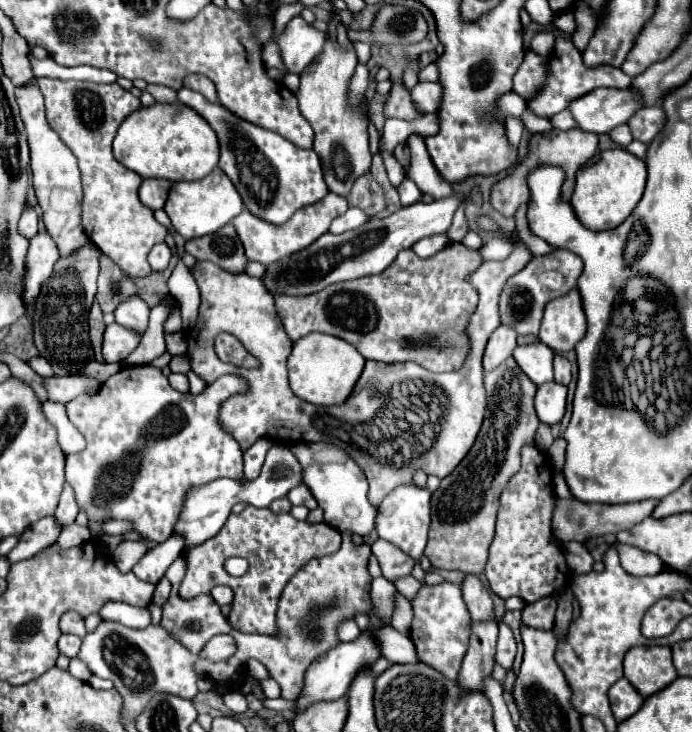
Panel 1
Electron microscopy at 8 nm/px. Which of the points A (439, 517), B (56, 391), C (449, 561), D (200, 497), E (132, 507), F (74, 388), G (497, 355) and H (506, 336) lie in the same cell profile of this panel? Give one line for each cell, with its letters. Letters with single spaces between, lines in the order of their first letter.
A C
B F
D
E
G H

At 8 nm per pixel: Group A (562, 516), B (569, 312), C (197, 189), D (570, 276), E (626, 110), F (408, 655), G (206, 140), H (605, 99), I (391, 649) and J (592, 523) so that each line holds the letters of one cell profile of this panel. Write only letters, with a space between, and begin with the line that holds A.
A J
B
C
D
E H
F I
G

